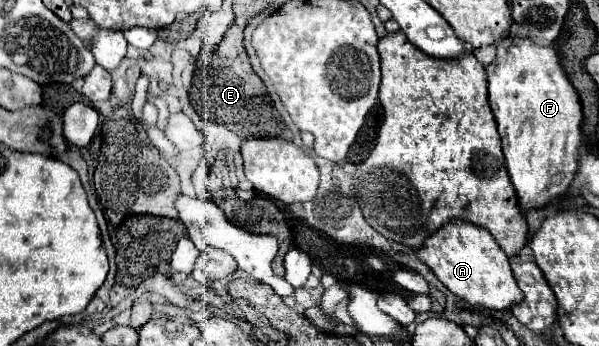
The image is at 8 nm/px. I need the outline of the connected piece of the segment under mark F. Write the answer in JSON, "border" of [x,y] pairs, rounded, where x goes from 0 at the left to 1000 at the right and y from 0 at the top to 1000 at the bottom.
{"border":[[[848,101],[828,130],[828,171],[811,194],[811,223],[818,309],[831,355],[845,483],[865,558],[868,598],[875,610],[891,598],[902,604],[915,581],[938,569],[962,500],[965,425],[972,413],[972,303],[965,263],[955,251],[945,211],[938,205],[932,159],[922,136],[895,130],[888,113],[871,113],[861,101]]]}

